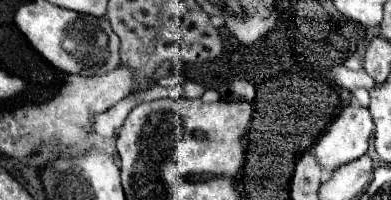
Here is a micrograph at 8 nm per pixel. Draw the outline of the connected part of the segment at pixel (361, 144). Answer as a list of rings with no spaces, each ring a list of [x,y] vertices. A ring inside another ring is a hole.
[[[341,102],[341,110],[339,110],[339,116],[335,116],[331,128],[319,138],[319,142],[315,144],[315,158],[321,166],[321,170],[325,174],[331,174],[335,172],[337,168],[361,158],[367,154],[367,146],[369,146],[369,138],[373,134],[373,118],[369,114],[367,108],[361,108],[361,106],[351,106],[347,102]]]

